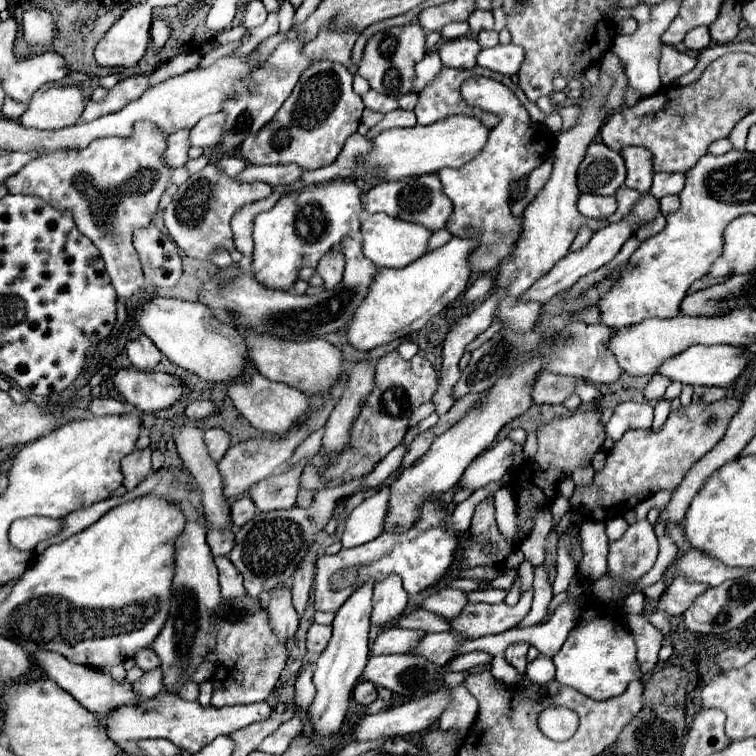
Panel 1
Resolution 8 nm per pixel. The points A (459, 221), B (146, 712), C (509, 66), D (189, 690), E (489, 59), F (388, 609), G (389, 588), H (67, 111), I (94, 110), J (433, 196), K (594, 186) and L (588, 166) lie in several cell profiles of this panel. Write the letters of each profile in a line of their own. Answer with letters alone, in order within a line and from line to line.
A
B
C E
D
F G
H
I
J
K L

